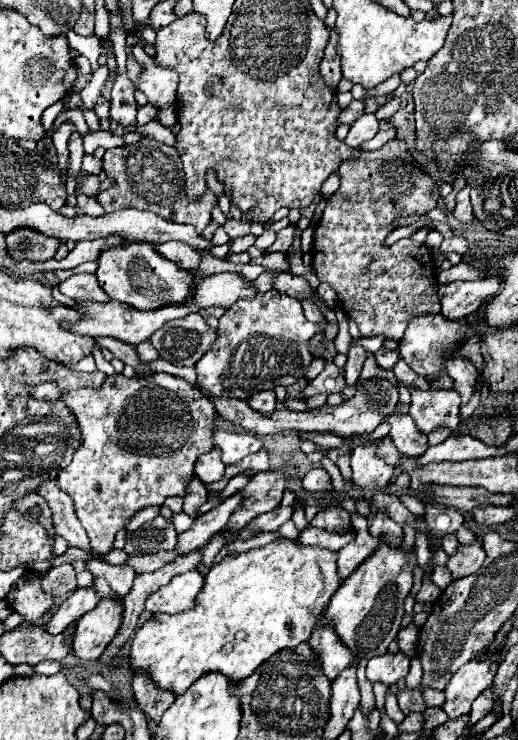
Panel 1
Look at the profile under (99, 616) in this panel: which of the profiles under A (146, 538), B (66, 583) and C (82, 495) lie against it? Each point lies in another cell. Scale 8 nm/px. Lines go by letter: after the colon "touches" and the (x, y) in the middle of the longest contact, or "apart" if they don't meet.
A: apart
B: apart
C: apart

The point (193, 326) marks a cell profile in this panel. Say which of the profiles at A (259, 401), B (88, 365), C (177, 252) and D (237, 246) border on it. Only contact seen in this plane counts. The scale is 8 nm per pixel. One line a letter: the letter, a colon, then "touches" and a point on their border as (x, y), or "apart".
A: apart
B: apart
C: apart
D: apart

